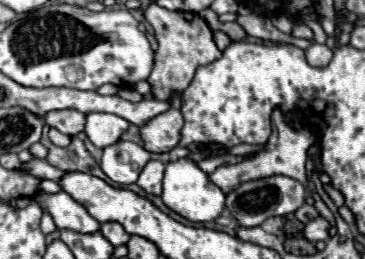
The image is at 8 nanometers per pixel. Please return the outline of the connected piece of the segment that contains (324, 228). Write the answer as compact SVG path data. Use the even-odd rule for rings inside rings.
M318 216L316 220L312 220L312 222L308 222L308 224L304 226L302 236L304 236L306 240L310 240L310 242L328 240L328 228L330 228L328 220L326 220L326 218L322 218L322 216Z

